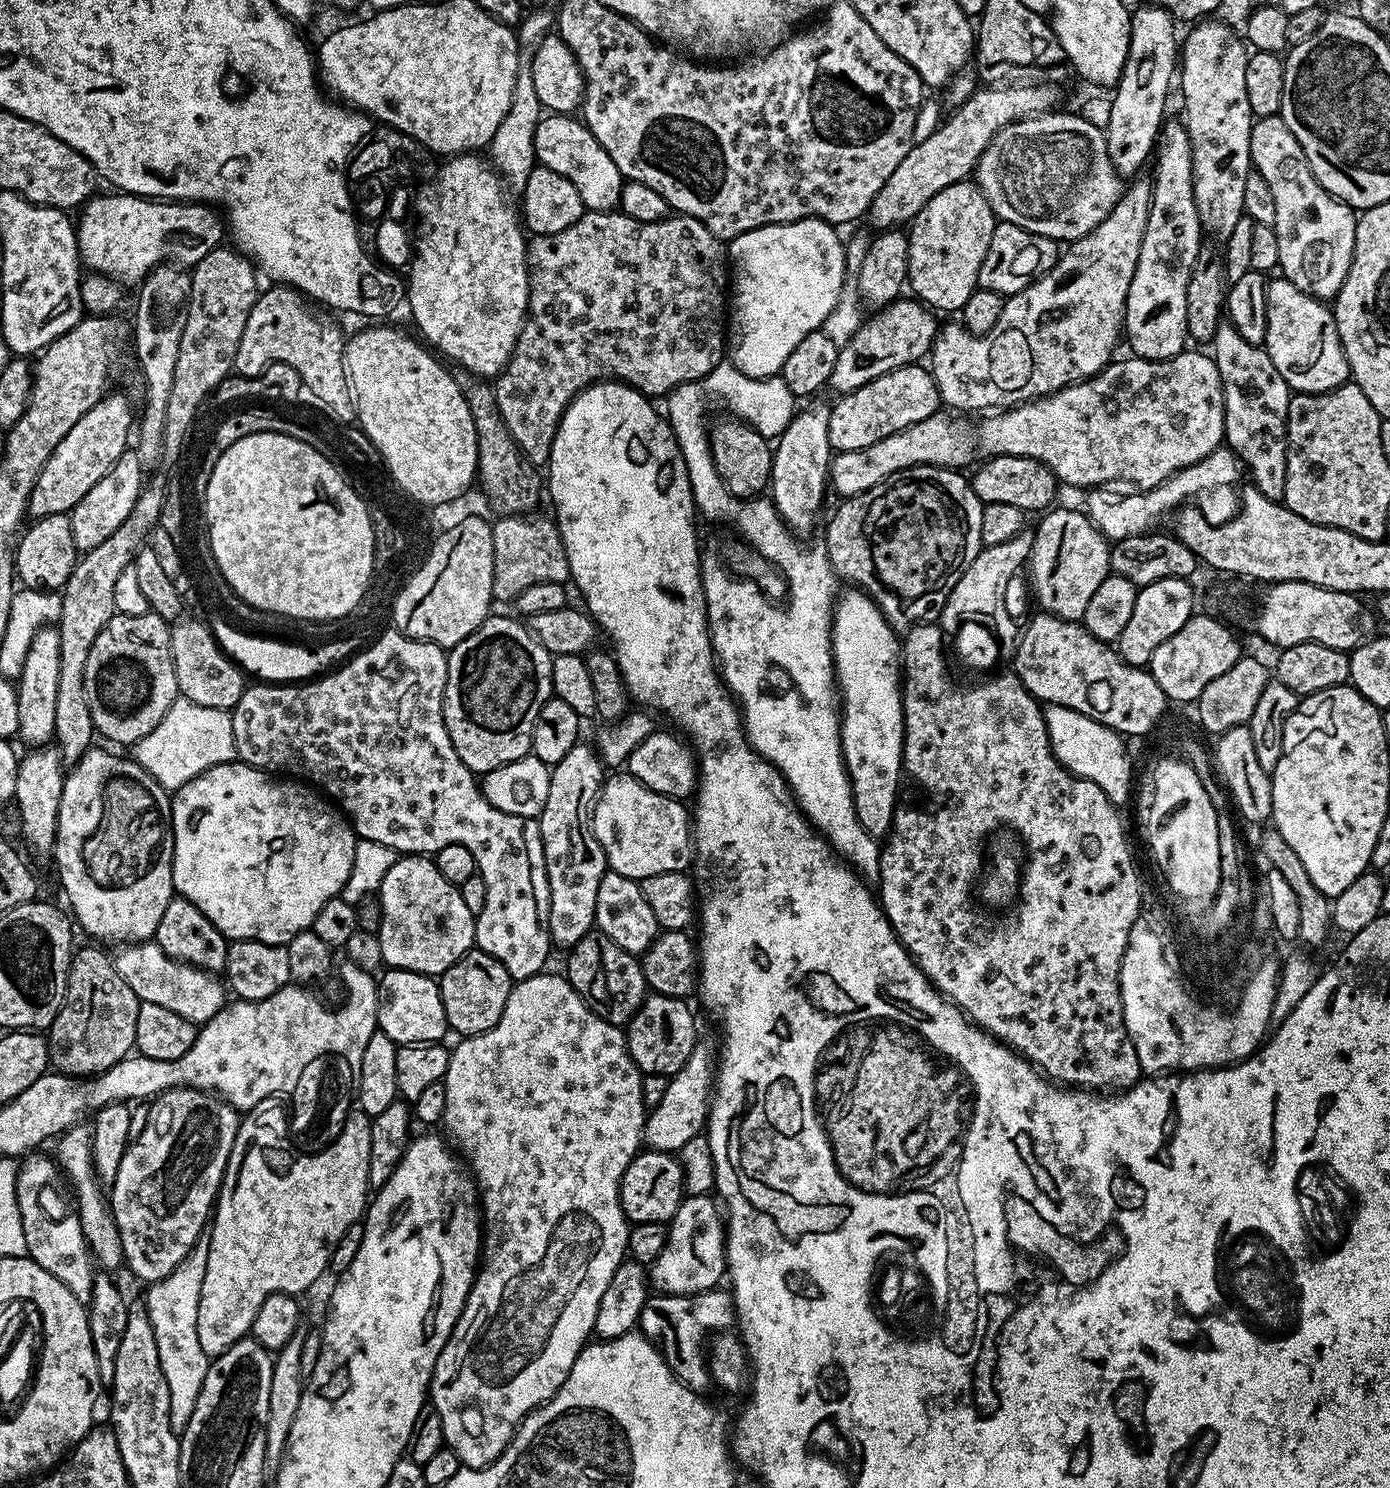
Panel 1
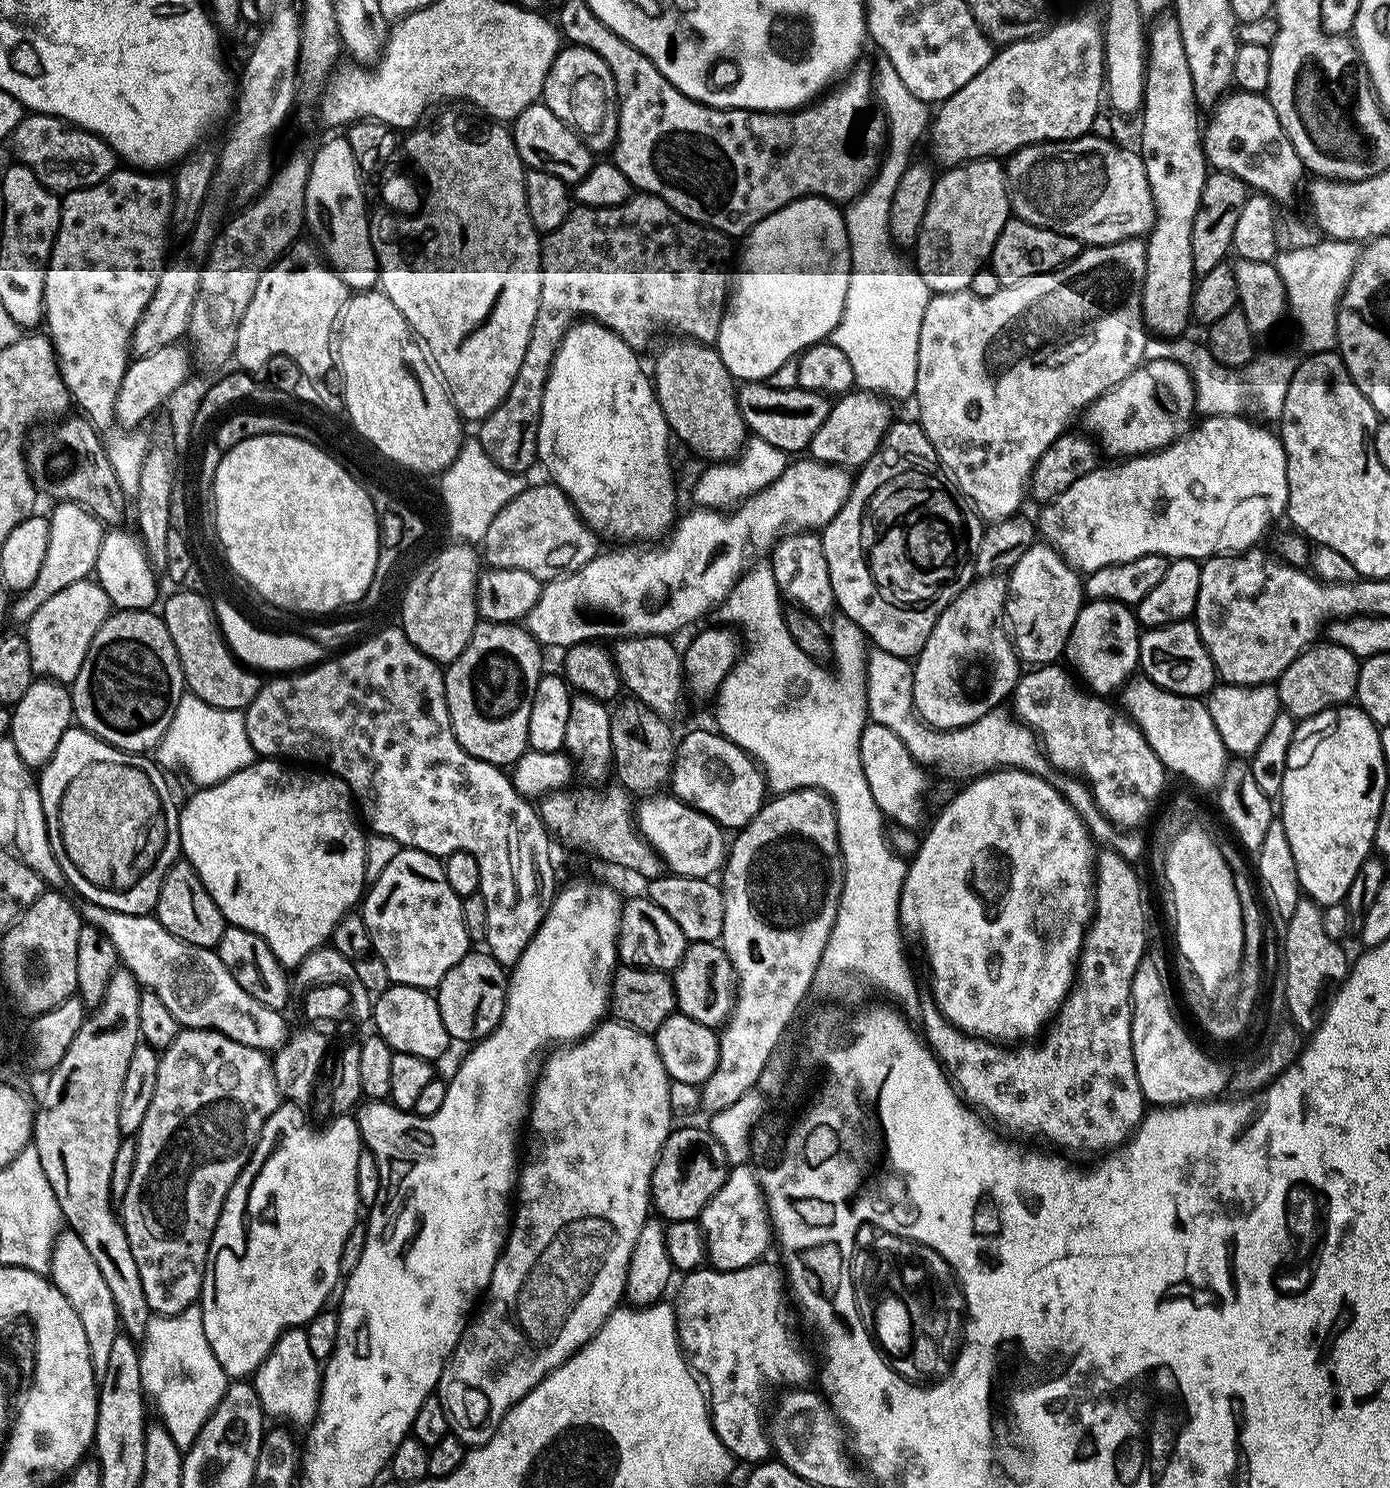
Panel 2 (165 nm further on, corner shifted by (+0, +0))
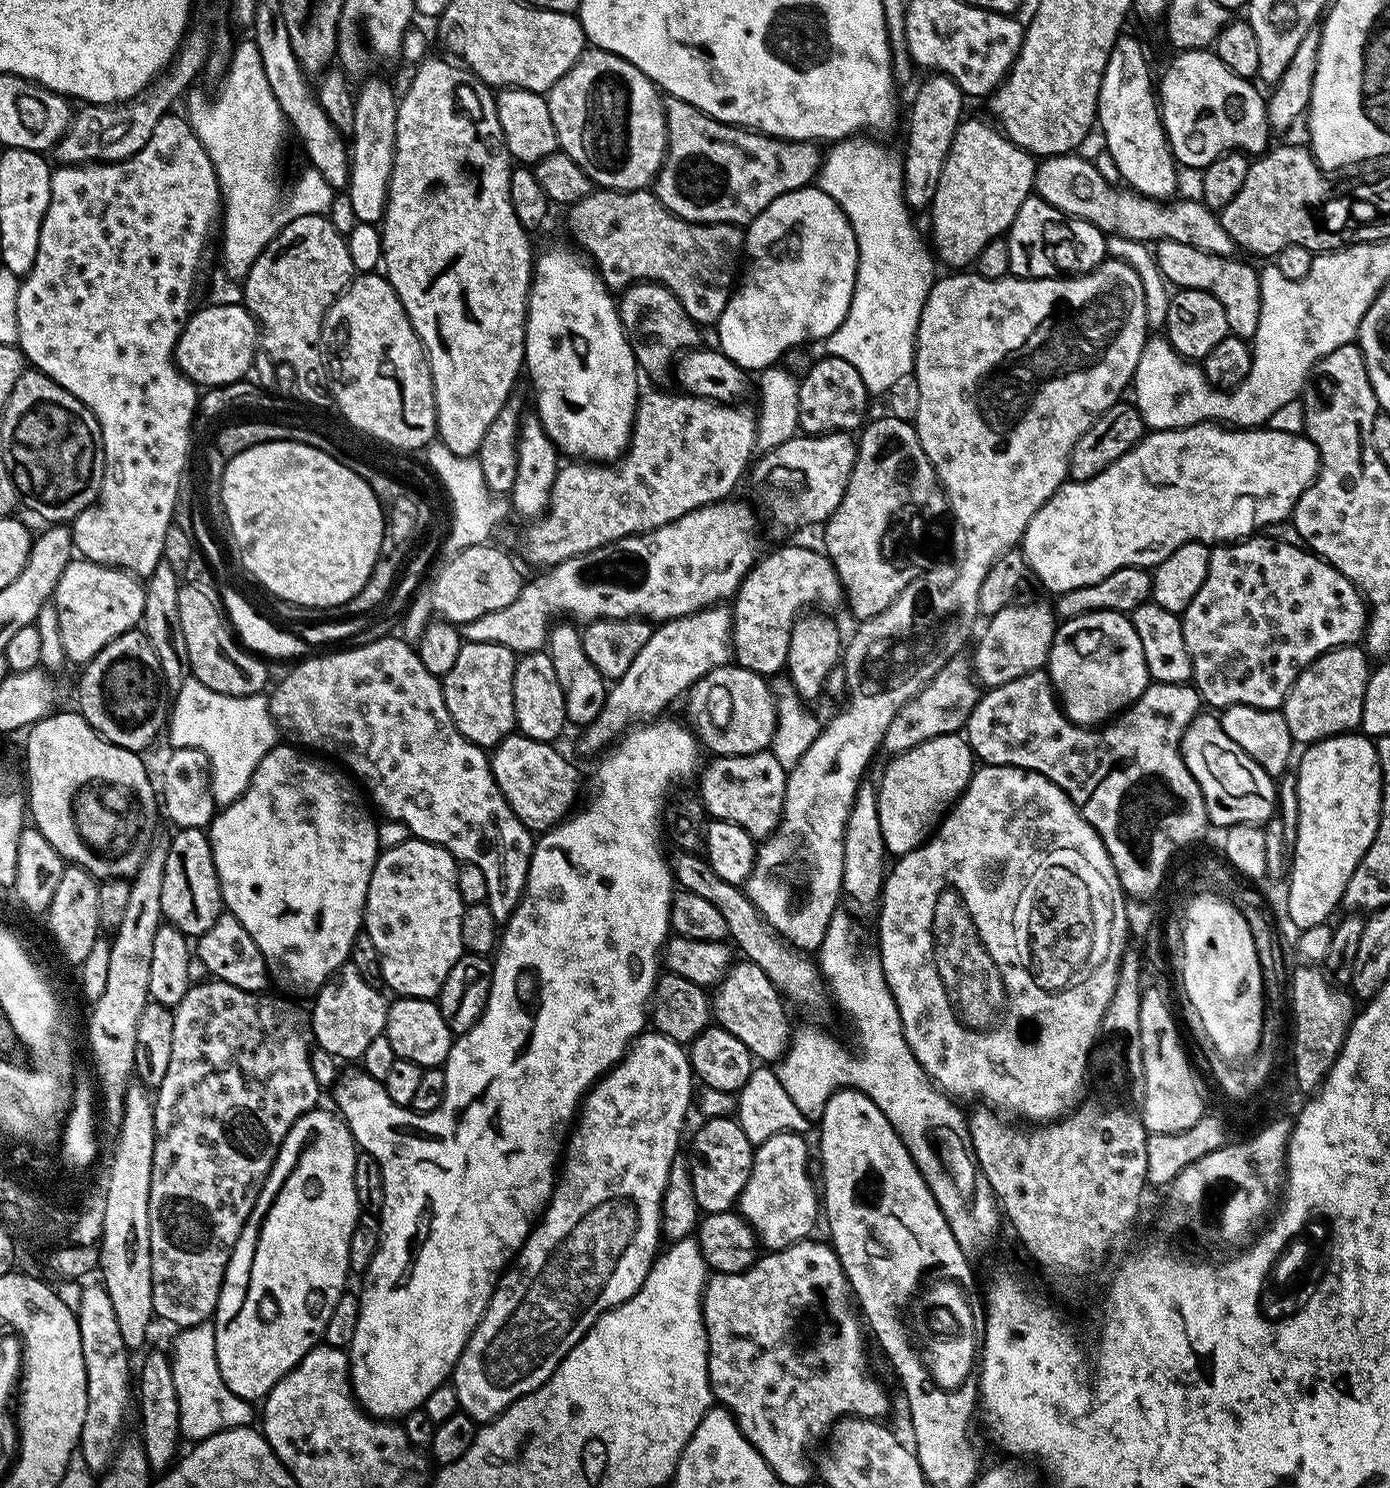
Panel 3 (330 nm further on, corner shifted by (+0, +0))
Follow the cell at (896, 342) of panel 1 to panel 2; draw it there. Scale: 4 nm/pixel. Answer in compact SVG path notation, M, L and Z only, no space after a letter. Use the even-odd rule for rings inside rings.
M750 380L741 383L736 390L738 410L742 414L744 424L749 433L758 439L764 439L772 446L787 454L800 454L811 445L814 434L818 434L818 426L826 422L833 401L825 393L806 390L799 386L778 389L768 382Z

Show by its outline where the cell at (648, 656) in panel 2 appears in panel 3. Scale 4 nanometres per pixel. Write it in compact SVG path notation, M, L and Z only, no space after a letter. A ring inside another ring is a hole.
M729 662L718 666L714 670L710 670L702 678L698 678L698 682L693 684L686 693L686 701L688 700L688 720L693 733L698 737L699 743L705 749L709 748L712 756L745 756L746 754L758 754L759 752L767 752L771 749L772 739L776 733L776 696L772 693L771 683L765 677L759 676L754 670L746 670L741 664Z

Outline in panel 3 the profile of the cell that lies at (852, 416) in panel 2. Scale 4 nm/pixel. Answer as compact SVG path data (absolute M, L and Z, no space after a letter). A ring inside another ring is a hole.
M825 432L822 436L797 434L782 442L776 449L765 451L751 465L750 480L756 483L760 491L760 500L768 507L772 520L780 528L804 528L807 524L823 525L838 510L838 502L842 502L842 494L846 494L846 486L856 461L857 441L846 432Z

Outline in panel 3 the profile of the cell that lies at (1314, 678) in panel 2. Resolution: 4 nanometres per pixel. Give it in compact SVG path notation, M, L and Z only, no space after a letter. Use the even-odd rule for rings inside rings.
M1347 644L1345 648L1332 648L1323 652L1294 682L1284 699L1283 714L1297 745L1317 744L1331 736L1355 732L1362 722L1362 706L1370 675L1370 657L1363 647Z

